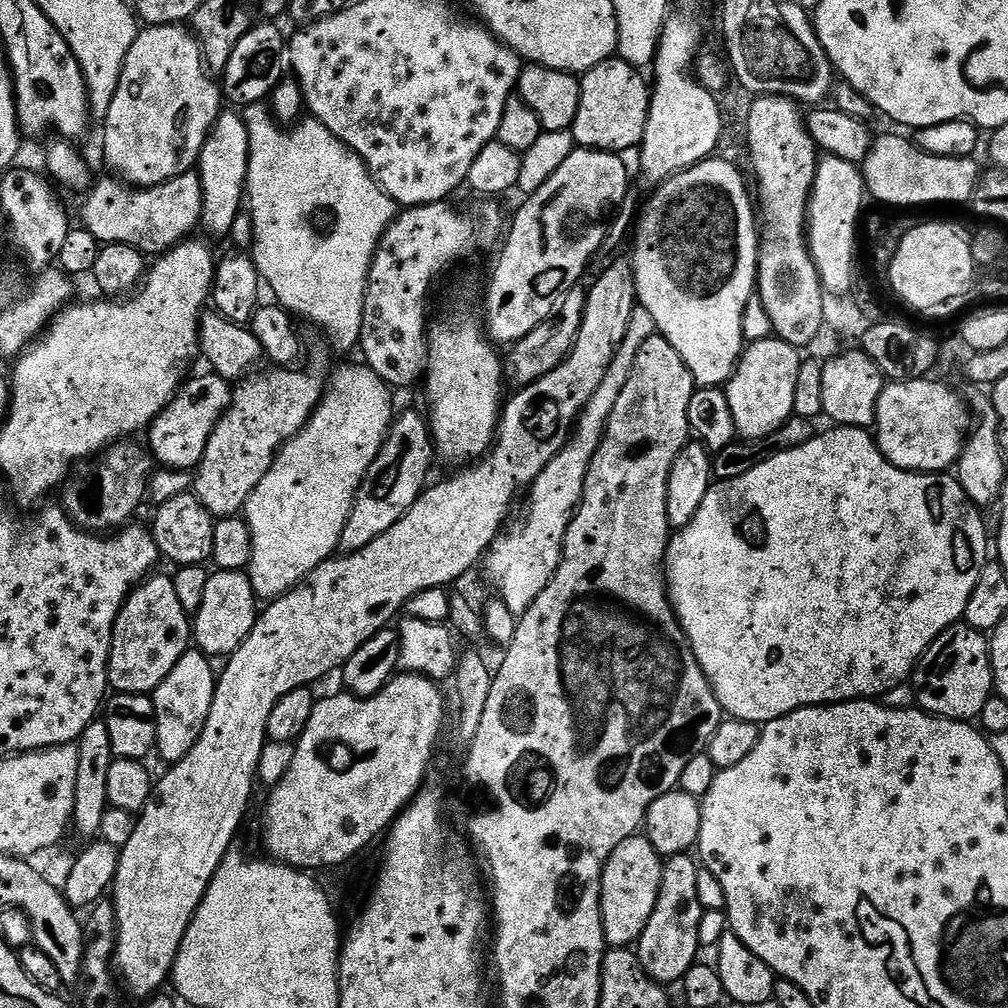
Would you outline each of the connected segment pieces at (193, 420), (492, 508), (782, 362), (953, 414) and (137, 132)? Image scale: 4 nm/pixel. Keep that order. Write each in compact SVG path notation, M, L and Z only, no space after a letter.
M193 375L165 406L162 414L158 414L152 427L147 429L147 447L157 465L177 472L199 468L200 459L204 457L206 450L206 442L210 442L210 434L214 434L220 417L224 416L232 405L233 385L218 375L207 375Z
M627 259L616 260L597 278L596 285L587 289L584 317L571 354L557 368L550 370L550 374L521 387L517 391L520 393L503 405L496 438L487 455L477 459L473 468L441 484L425 487L412 509L397 524L390 526L390 530L374 538L374 542L362 550L325 560L300 584L271 601L265 607L267 609L259 613L250 634L240 649L227 657L224 673L219 673L210 718L206 718L206 726L200 729L198 742L194 742L186 758L171 765L168 773L155 781L152 796L138 813L140 821L136 829L120 848L116 882L110 889L110 896L116 905L114 968L127 995L129 992L144 1002L157 995L164 983L169 983L182 938L222 858L233 847L232 839L248 812L252 783L256 784L258 780L257 768L268 734L270 710L274 710L278 698L290 694L295 688L315 685L315 680L330 675L335 668L336 671L343 669L347 660L367 640L385 631L391 625L388 623L401 615L408 600L422 591L449 586L459 576L466 575L479 560L481 563L496 537L501 535L504 519L520 488L527 489L532 485L538 474L542 474L542 470L546 470L550 461L564 449L581 410L606 376L606 370L626 336L626 326L630 326L630 314L637 306L632 265Z
M779 338L751 341L740 353L740 361L732 371L724 394L734 414L737 437L745 441L761 440L794 415L794 386L798 386L801 353Z
M932 379L889 383L878 398L876 447L889 462L907 472L947 473L959 461L970 432L969 405L960 401L958 393Z
M175 24L148 26L137 35L134 46L126 54L120 88L114 94L114 102L110 102L108 115L102 120L104 156L109 166L121 172L116 174L129 185L137 189L153 188L155 184L164 184L197 167L200 151L208 141L208 133L222 111L221 85L217 81L215 84L208 75L210 72L204 62L204 52L187 27Z

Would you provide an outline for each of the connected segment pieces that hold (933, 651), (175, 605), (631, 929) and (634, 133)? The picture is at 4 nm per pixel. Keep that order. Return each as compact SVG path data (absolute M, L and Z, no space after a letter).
M963 622L952 625L924 651L910 677L910 687L923 711L946 720L975 721L994 692L989 637Z
M156 575L137 584L116 619L108 659L108 683L113 693L153 693L193 643L194 624L178 600L173 577Z
M644 834L632 836L626 842L622 842L622 846L614 850L614 854L610 854L600 883L600 911L604 913L604 942L609 949L628 948L639 941L658 906L664 865L665 861L656 853L654 846Z
M619 58L602 62L580 76L578 118L574 118L570 129L579 147L617 154L624 154L627 148L639 149L652 101L649 81L647 84L640 76L641 69Z

